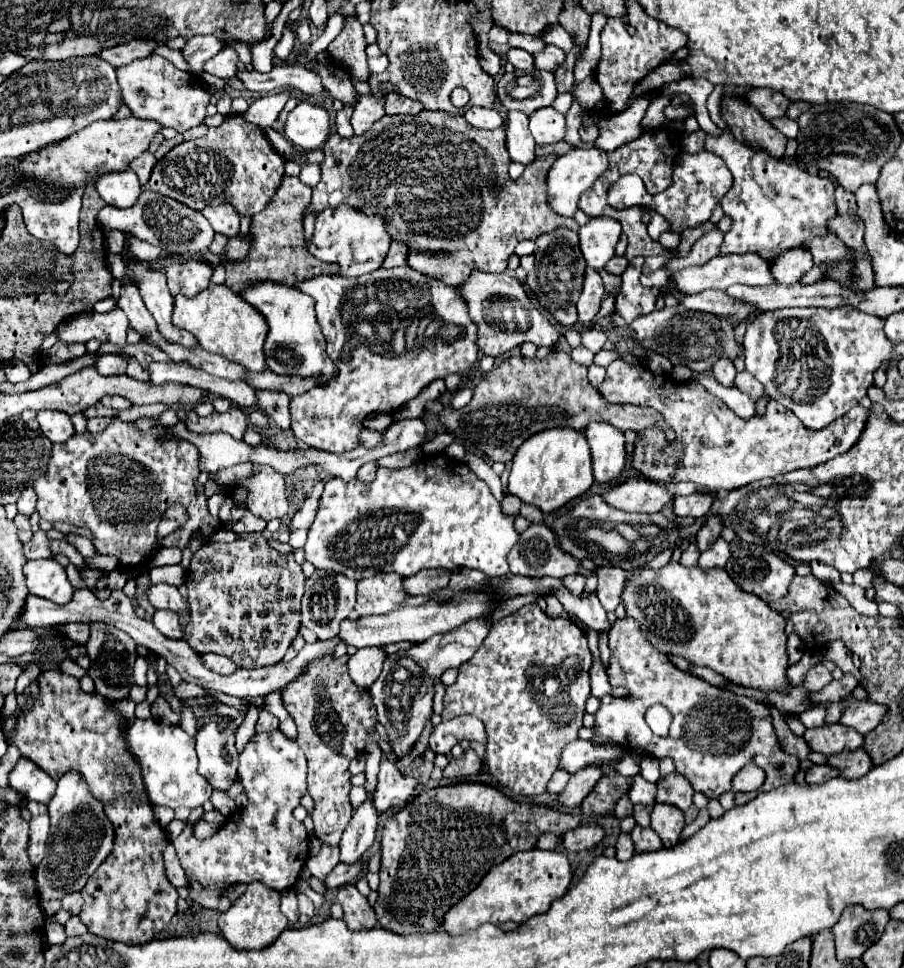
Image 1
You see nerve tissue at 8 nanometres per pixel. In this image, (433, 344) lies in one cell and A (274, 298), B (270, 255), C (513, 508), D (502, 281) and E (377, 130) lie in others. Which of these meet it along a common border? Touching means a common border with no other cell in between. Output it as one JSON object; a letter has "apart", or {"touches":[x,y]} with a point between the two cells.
{"A":{"touches":[331,360]},"B":{"touches":[315,277]},"C":"apart","D":{"touches":[471,318]},"E":{"touches":[431,276]}}

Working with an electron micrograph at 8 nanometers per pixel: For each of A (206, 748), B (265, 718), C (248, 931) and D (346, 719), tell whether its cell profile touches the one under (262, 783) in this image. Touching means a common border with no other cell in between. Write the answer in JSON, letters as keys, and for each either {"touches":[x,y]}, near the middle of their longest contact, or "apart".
{"A":{"touches":[238,765]},"B":{"touches":[267,731]},"C":{"touches":[264,885]},"D":{"touches":[306,764]}}

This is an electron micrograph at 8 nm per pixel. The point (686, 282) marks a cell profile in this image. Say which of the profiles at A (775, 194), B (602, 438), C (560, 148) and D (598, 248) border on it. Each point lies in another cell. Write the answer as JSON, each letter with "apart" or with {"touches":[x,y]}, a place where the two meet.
{"A":{"touches":[748,253]},"B":"apart","C":"apart","D":"apart"}

